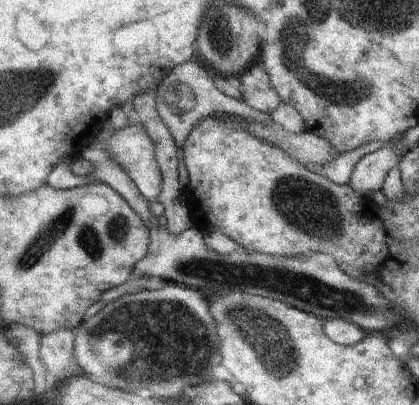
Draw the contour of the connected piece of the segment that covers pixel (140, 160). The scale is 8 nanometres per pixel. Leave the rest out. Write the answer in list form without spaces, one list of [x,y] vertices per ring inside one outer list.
[[[141,124],[126,125],[117,131],[111,130],[106,133],[98,132],[95,140],[91,141],[91,144],[97,143],[101,143],[106,149],[107,145],[110,145],[110,155],[120,162],[126,174],[129,175],[131,180],[136,184],[138,191],[148,202],[152,214],[155,217],[164,214],[164,209],[159,207],[158,200],[162,189],[162,174],[156,161],[156,146],[152,138],[147,134],[144,126]]]

